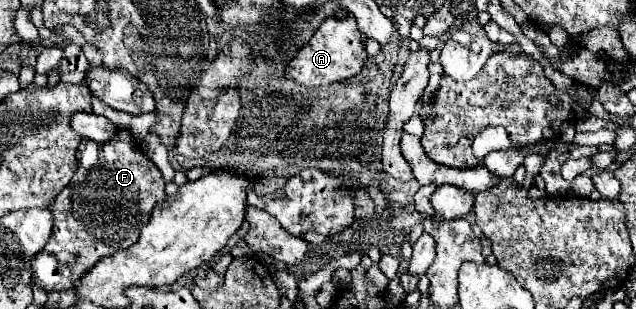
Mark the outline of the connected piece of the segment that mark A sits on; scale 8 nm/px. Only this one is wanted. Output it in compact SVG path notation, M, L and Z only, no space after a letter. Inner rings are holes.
M346 16L344 20L338 18L326 18L322 26L312 34L312 38L296 50L292 60L286 64L286 78L312 88L312 86L330 86L334 82L348 80L348 76L356 76L368 54L364 48L364 36L358 32L356 20L352 16Z

